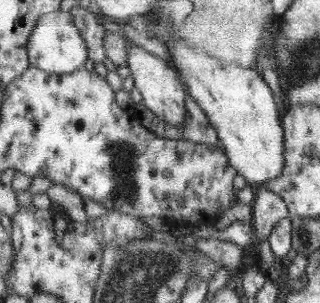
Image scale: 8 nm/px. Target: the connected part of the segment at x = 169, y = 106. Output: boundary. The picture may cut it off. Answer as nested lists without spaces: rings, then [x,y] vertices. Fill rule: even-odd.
[[[133,47],[128,56],[128,67],[132,70],[136,87],[143,95],[143,101],[150,107],[151,112],[157,114],[157,120],[165,120],[174,126],[184,128],[188,118],[189,93],[180,75],[169,63],[143,47]]]

